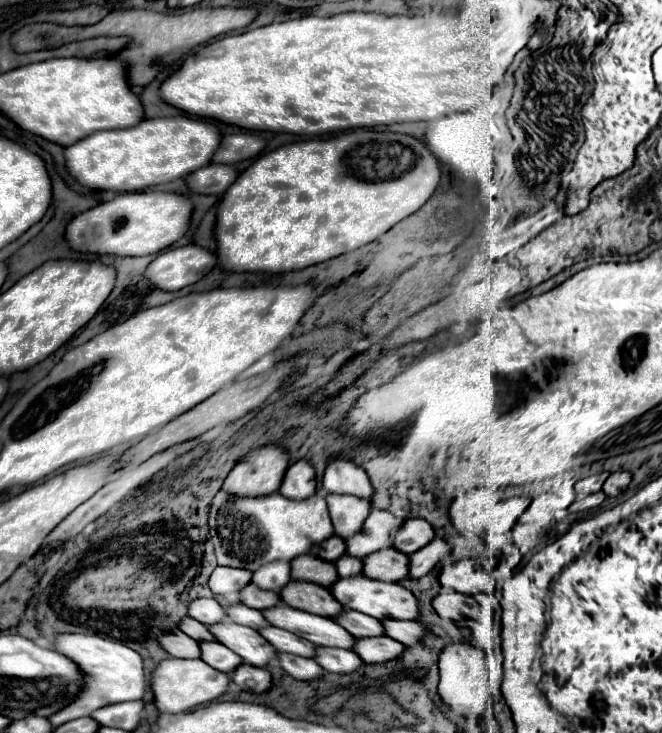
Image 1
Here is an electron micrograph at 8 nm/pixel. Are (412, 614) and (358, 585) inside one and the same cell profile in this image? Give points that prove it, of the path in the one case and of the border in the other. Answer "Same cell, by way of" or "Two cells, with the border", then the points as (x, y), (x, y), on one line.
Same cell, by way of (358, 588)

